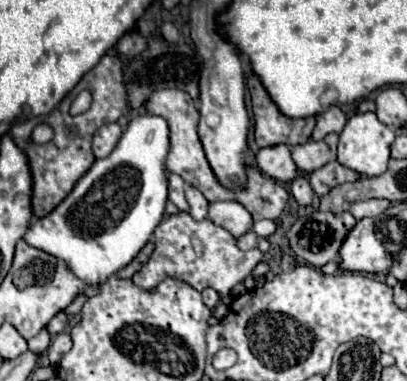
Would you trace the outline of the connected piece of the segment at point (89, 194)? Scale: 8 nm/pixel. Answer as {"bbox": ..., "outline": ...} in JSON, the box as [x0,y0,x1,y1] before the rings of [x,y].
{"bbox":[23,112,167,282],"outline":[[[149,112],[135,116],[129,120],[115,150],[107,158],[95,160],[91,170],[75,184],[75,190],[51,214],[39,218],[23,240],[51,256],[63,258],[83,282],[105,282],[139,254],[163,220],[167,154],[167,120]]]}

